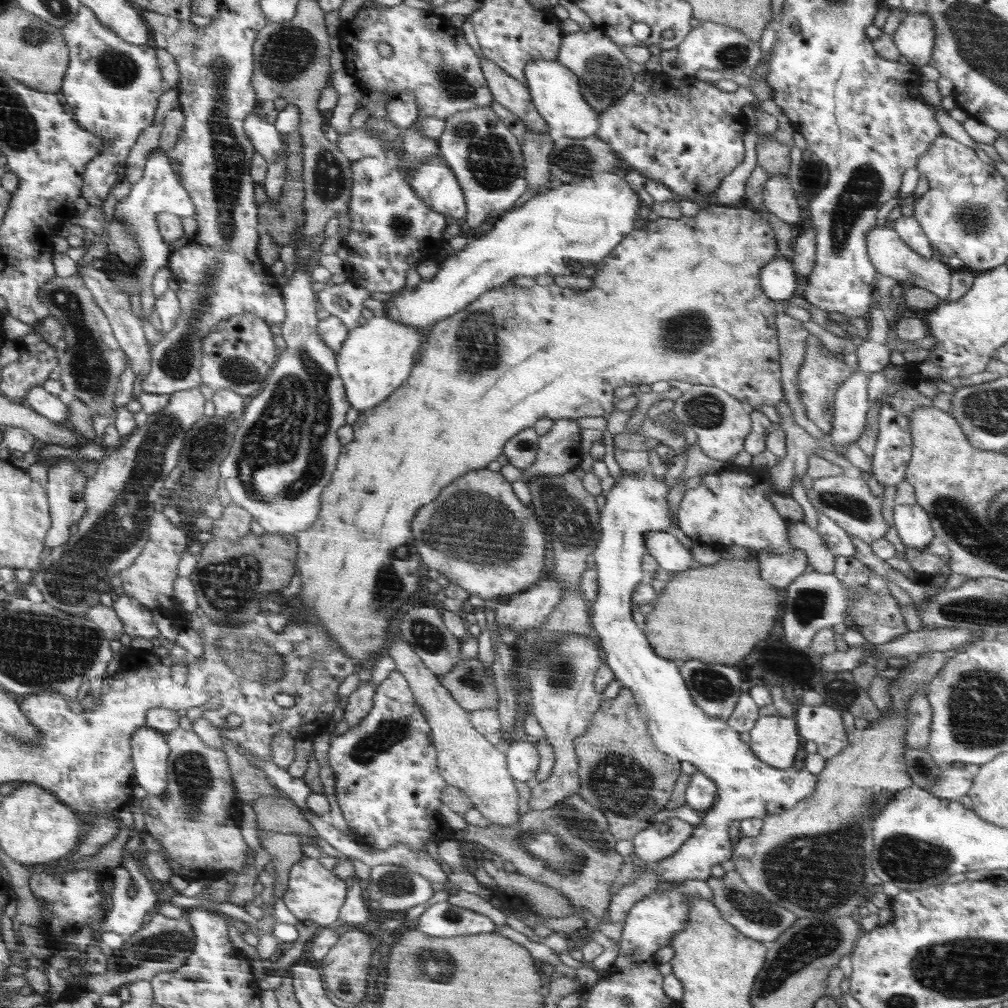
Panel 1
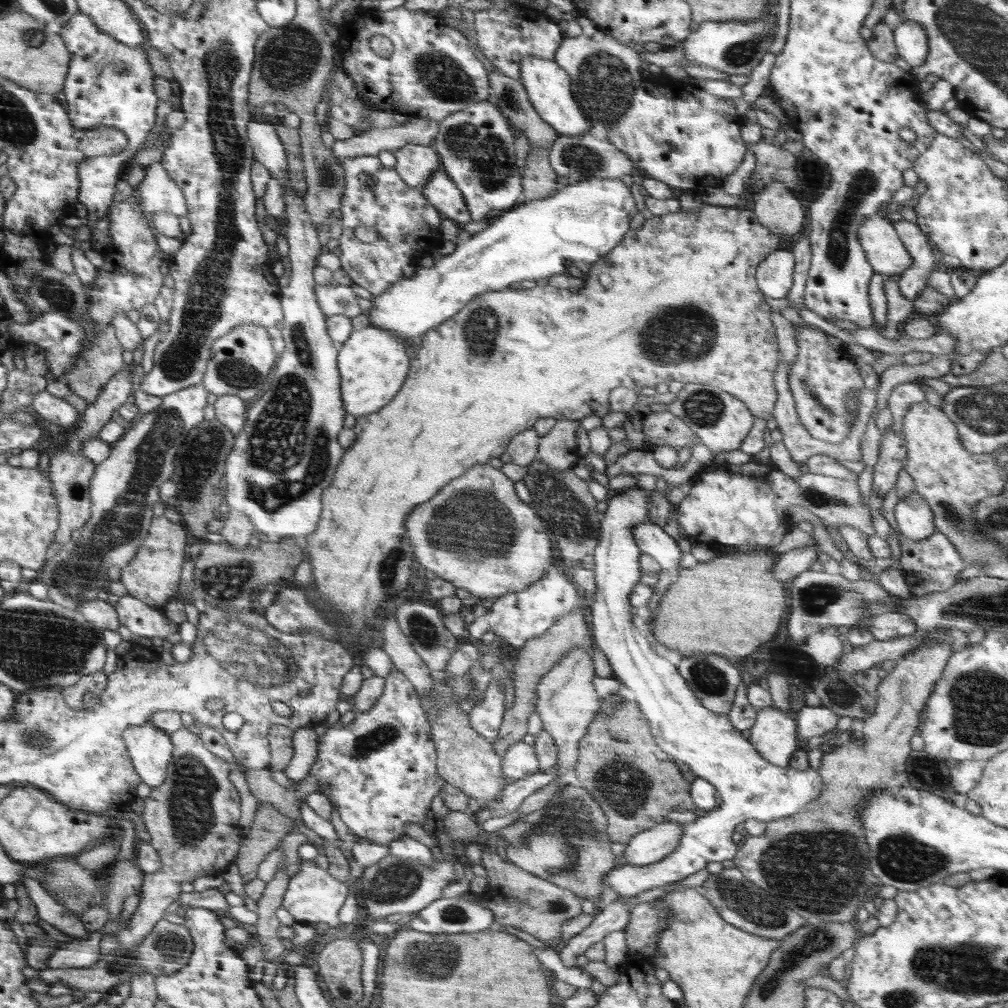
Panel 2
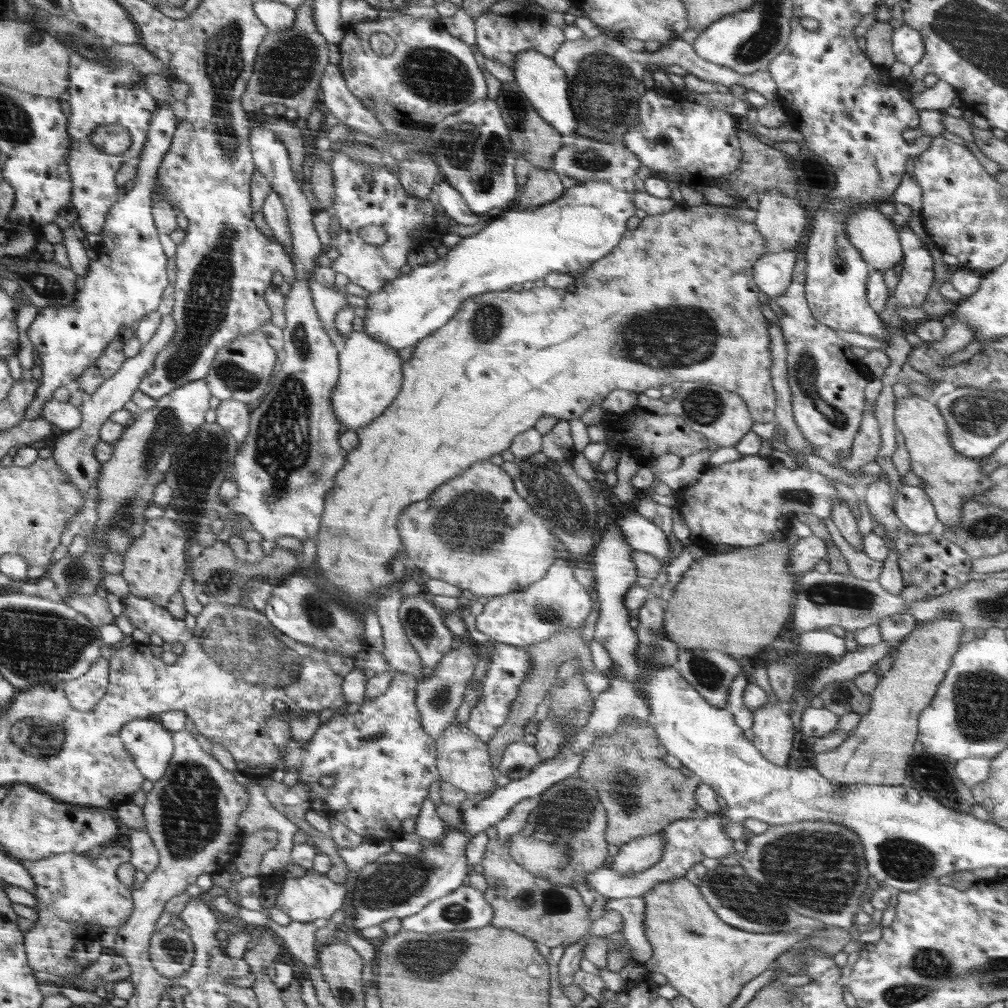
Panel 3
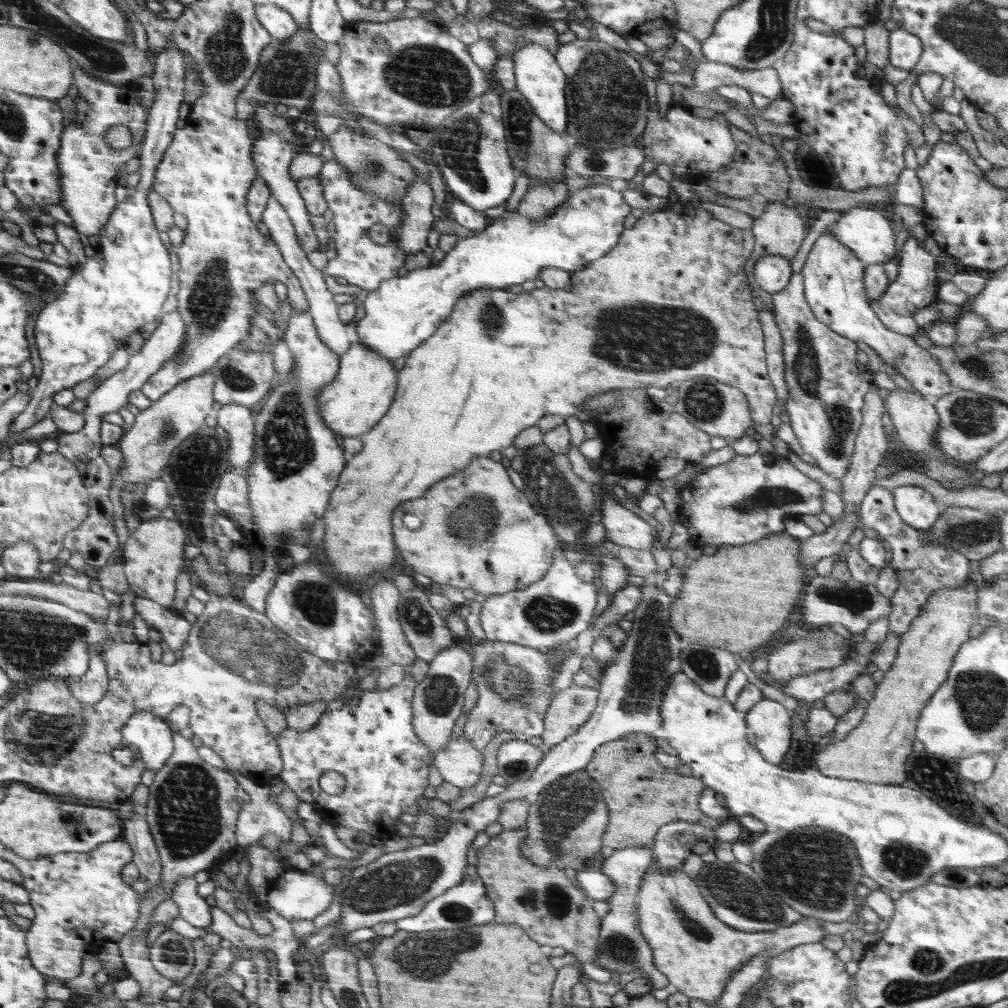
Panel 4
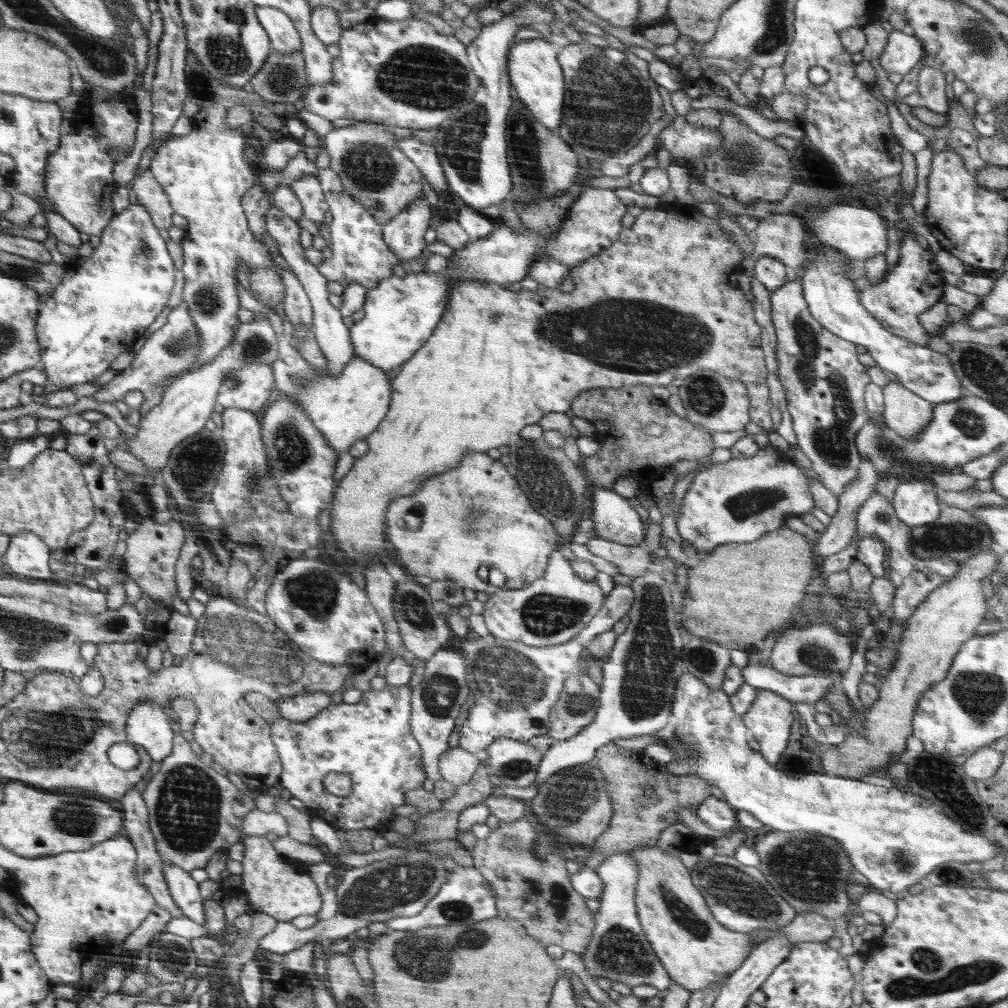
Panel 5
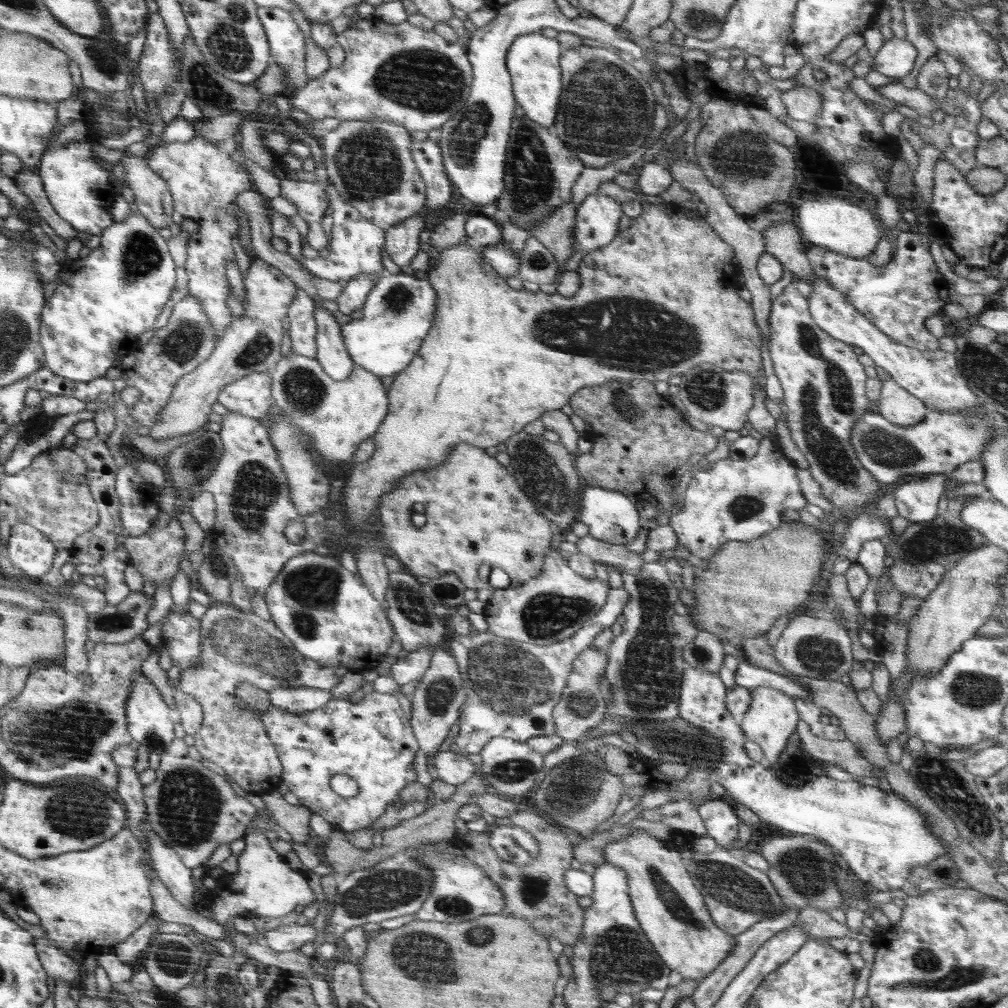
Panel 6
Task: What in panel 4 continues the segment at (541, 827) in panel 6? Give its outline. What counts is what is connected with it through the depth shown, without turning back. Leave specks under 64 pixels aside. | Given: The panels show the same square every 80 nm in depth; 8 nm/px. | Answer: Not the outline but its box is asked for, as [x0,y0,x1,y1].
[476,826,601,963]

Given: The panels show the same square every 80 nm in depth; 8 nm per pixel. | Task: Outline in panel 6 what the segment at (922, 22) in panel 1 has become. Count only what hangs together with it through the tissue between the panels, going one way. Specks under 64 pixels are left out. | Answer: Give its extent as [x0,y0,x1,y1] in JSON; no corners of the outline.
[870,36,917,79]

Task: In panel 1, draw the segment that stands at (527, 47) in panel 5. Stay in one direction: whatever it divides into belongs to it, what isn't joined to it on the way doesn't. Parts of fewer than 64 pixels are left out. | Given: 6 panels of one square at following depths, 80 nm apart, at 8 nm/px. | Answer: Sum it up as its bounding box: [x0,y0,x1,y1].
[525,60,599,139]

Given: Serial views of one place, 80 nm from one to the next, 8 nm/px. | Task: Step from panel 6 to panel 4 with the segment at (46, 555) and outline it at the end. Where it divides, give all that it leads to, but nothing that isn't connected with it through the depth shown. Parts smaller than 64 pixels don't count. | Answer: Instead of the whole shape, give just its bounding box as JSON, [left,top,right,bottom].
[1,541,42,579]

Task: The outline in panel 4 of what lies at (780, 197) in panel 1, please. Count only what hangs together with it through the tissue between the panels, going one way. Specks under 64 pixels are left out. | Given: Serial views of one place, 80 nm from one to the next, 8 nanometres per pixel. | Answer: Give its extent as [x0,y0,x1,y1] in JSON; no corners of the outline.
[746,201,806,282]

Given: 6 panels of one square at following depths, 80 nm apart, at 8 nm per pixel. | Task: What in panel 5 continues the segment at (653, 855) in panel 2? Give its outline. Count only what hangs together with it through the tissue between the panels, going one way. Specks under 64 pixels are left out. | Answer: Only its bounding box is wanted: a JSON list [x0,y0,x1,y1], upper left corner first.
[581,853,670,993]

